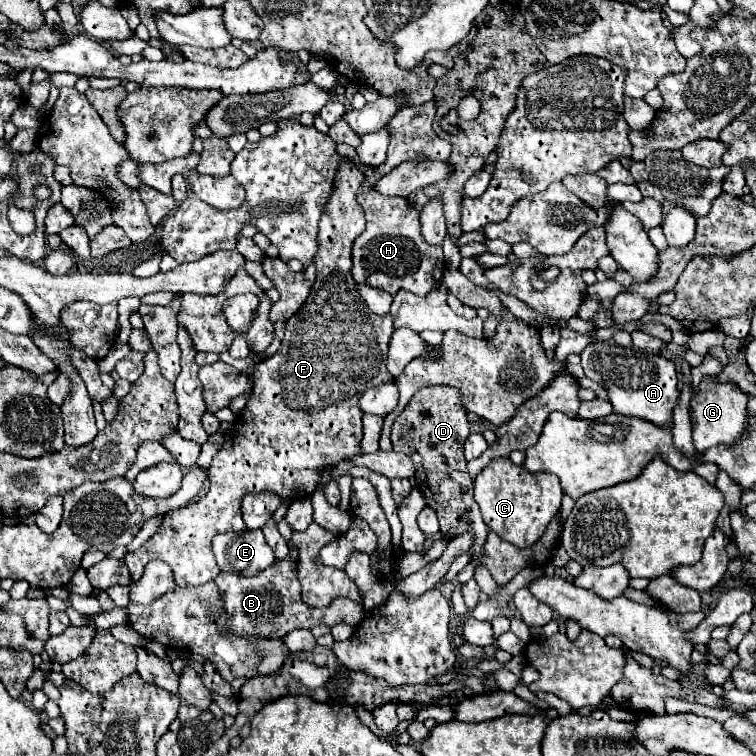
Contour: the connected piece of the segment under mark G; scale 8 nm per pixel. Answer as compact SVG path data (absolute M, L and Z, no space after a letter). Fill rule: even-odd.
M702 376L696 392L692 392L690 400L690 420L694 430L694 448L698 452L704 452L710 446L726 444L732 446L746 428L746 402L748 396L740 392L738 386L730 382L720 382L718 376Z

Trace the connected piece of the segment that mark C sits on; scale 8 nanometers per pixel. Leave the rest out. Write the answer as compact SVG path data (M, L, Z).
M508 456L492 460L474 480L474 498L480 506L482 518L492 532L516 544L528 548L540 540L550 520L560 510L562 488L558 476L532 474L524 466L516 466Z

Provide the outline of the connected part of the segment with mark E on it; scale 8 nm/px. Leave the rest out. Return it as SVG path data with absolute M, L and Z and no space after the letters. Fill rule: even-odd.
M260 530L220 534L212 540L212 548L222 572L234 572L246 578L272 566L276 560Z

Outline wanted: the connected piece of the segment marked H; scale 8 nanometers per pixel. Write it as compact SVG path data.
M372 188L358 192L358 202L366 214L366 230L352 246L352 276L356 284L368 284L390 292L408 290L416 296L426 296L442 282L444 256L440 246L430 246L420 236L420 214L406 198L386 198Z

